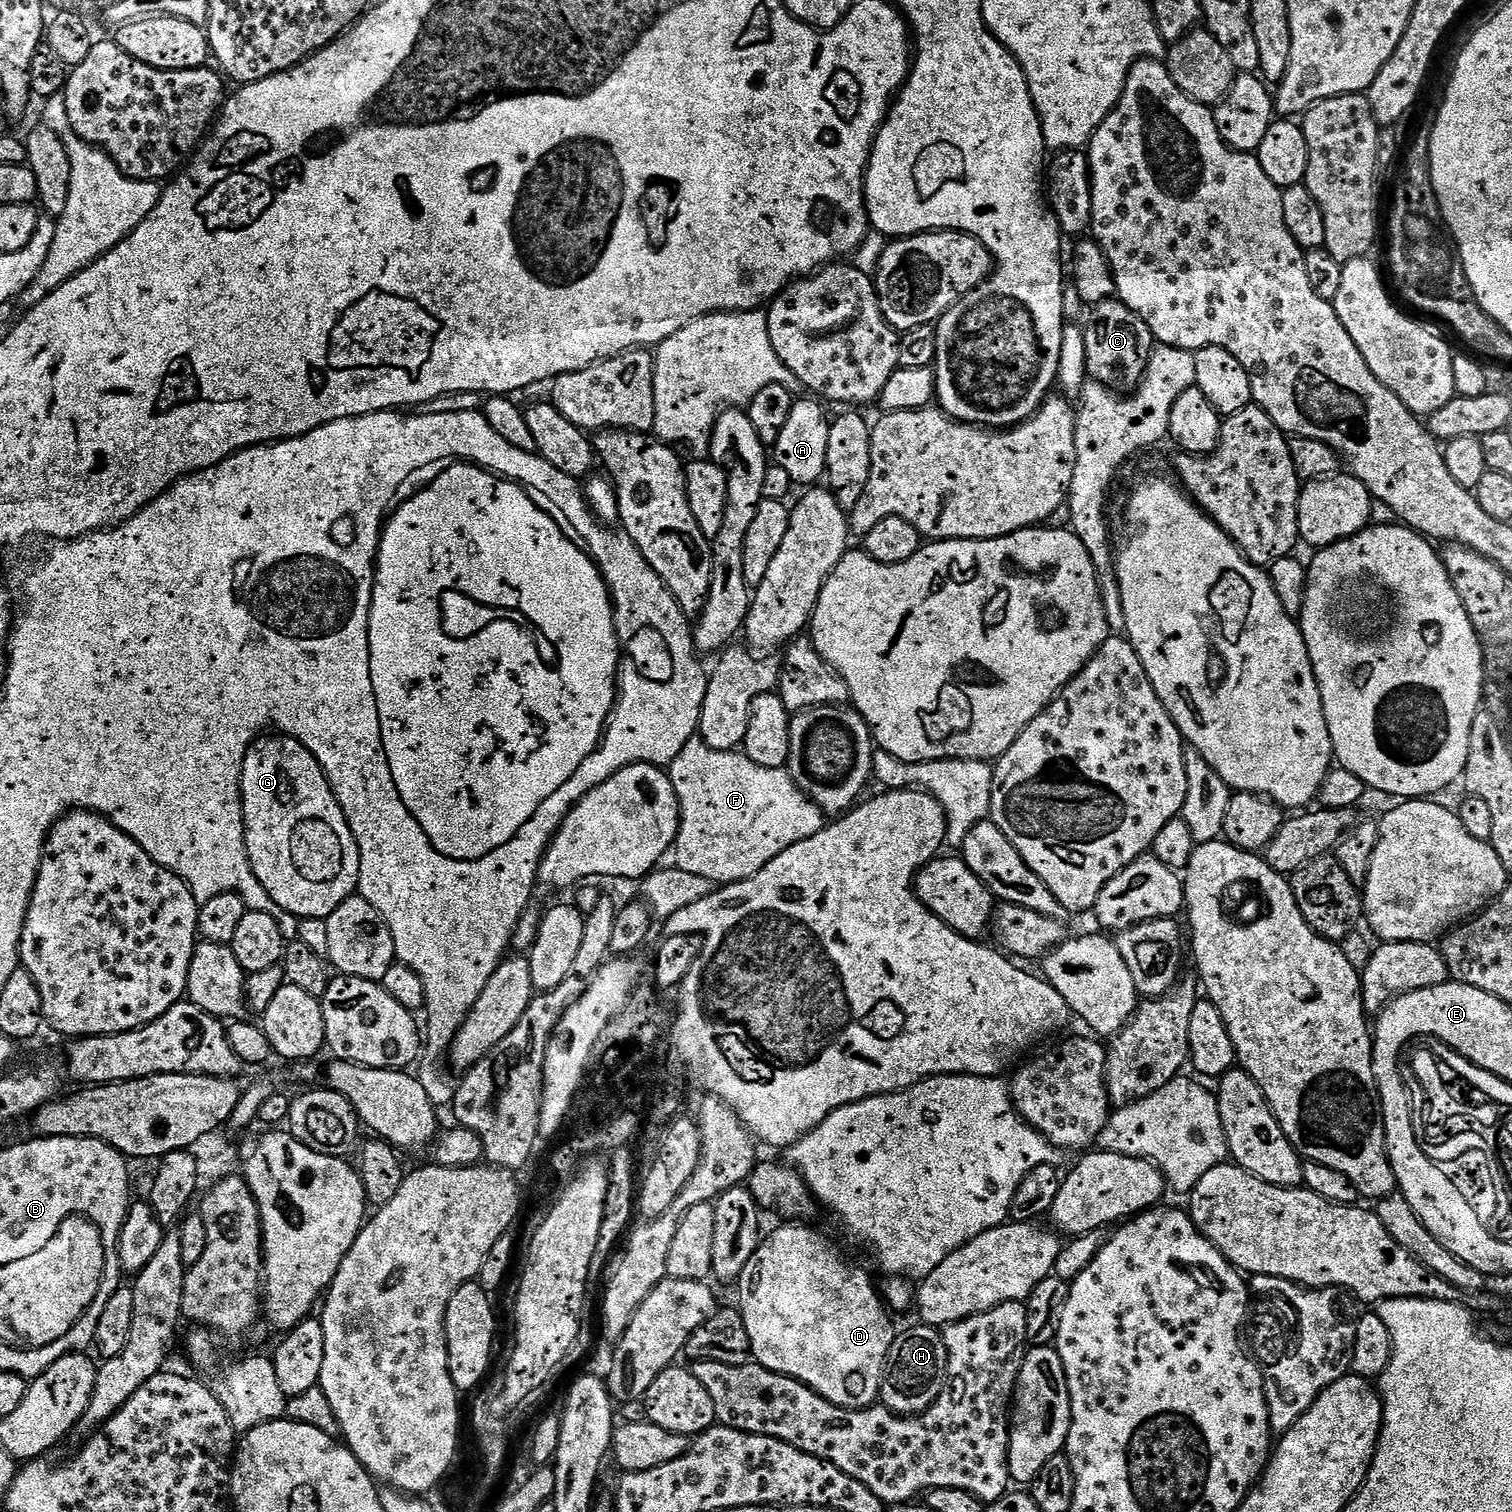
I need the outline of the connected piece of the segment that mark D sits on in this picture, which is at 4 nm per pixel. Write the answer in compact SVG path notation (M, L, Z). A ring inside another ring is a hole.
M784 1222L781 1228L776 1228L772 1233L761 1239L758 1250L750 1262L746 1262L746 1270L742 1270L738 1281L740 1288L740 1304L738 1311L746 1322L746 1334L750 1334L750 1346L752 1347L752 1360L762 1365L766 1370L777 1372L783 1376L794 1378L802 1382L807 1388L813 1388L818 1395L834 1402L834 1406L843 1408L870 1408L880 1400L880 1383L886 1366L886 1358L890 1354L890 1346L898 1335L898 1328L892 1325L893 1317L886 1307L878 1288L872 1285L872 1280L860 1268L855 1268L850 1261L844 1260L844 1256L823 1236L820 1232L808 1228L804 1222Z

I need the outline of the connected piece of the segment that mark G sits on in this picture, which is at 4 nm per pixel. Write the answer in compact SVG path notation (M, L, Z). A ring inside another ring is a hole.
M272 734L269 740L264 739L257 738L248 747L240 775L240 797L244 799L244 845L248 861L258 882L266 886L270 898L274 898L282 910L304 922L327 921L328 916L357 891L360 882L360 855L354 834L314 754L290 736Z

